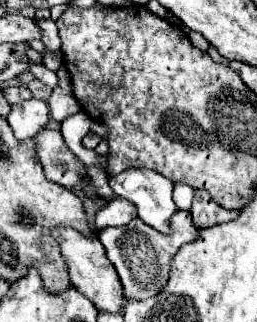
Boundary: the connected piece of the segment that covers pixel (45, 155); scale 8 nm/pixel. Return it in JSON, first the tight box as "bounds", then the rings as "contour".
{"bounds":[35,131,87,189],"contour":[[[39,131],[35,135],[35,143],[47,179],[61,183],[67,189],[79,187],[87,181],[87,167],[73,155],[73,151],[69,151],[61,137],[61,131]]]}

